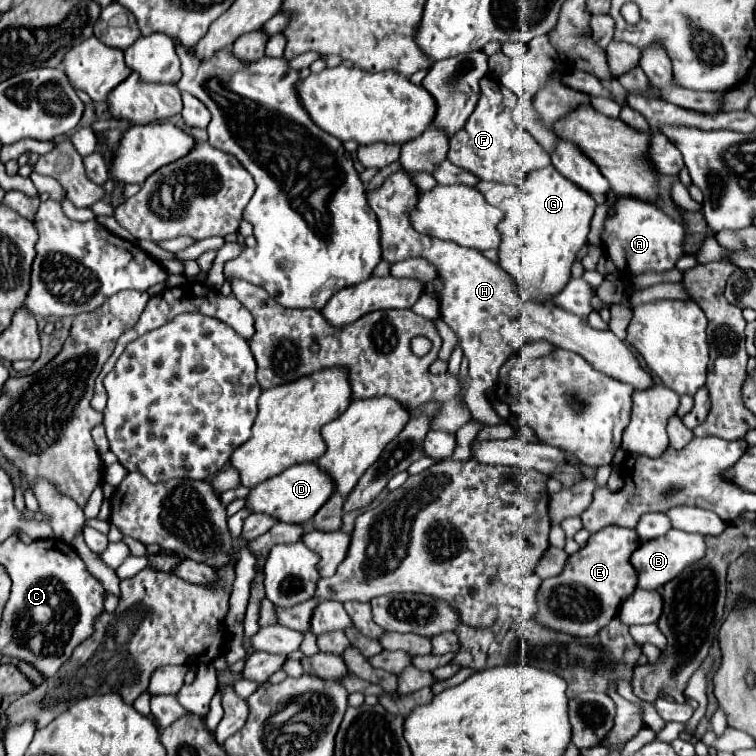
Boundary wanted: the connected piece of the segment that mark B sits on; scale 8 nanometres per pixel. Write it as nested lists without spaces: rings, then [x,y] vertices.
[[[671,529],[663,537],[641,543],[641,547],[633,553],[631,563],[633,563],[633,567],[637,569],[637,575],[639,575],[637,587],[641,587],[641,589],[659,589],[665,583],[669,583],[671,579],[675,579],[677,575],[681,575],[681,571],[685,571],[685,567],[701,561],[703,557],[705,557],[705,537],[703,535]]]

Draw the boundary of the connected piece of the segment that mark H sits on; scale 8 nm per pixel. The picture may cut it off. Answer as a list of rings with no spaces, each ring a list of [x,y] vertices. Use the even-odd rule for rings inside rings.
[[[397,171],[393,175],[389,175],[383,185],[367,195],[371,209],[375,211],[377,219],[379,219],[379,227],[381,227],[381,247],[383,247],[383,257],[391,263],[409,259],[409,257],[425,257],[427,261],[431,261],[433,265],[437,265],[439,277],[445,283],[443,289],[443,301],[441,301],[441,319],[445,319],[445,323],[449,323],[449,327],[459,335],[461,341],[461,349],[463,355],[469,359],[469,375],[471,375],[471,383],[469,389],[465,393],[465,403],[473,415],[475,421],[483,423],[483,425],[499,425],[499,423],[507,423],[503,421],[493,407],[489,405],[489,401],[485,399],[485,391],[497,381],[497,373],[501,369],[501,365],[515,355],[525,343],[529,341],[537,341],[537,339],[547,339],[553,345],[561,347],[561,349],[569,349],[573,353],[579,353],[583,359],[587,359],[595,369],[611,375],[613,379],[621,379],[631,383],[635,389],[645,389],[651,387],[651,375],[641,369],[641,365],[637,363],[635,355],[627,349],[627,345],[611,331],[595,331],[589,327],[587,323],[587,313],[591,313],[591,297],[593,291],[589,287],[589,283],[585,283],[583,279],[571,279],[565,287],[565,291],[561,291],[557,297],[553,297],[553,303],[545,303],[545,305],[525,305],[521,303],[521,299],[517,299],[517,291],[513,287],[513,283],[509,283],[509,277],[505,275],[505,271],[501,271],[501,267],[497,267],[497,263],[485,259],[479,251],[475,249],[467,249],[461,247],[457,243],[449,243],[449,241],[441,241],[441,239],[433,239],[429,235],[421,235],[417,231],[413,231],[411,223],[409,223],[409,211],[411,207],[415,207],[417,203],[417,187],[413,187],[411,179],[407,177],[405,171]]]

